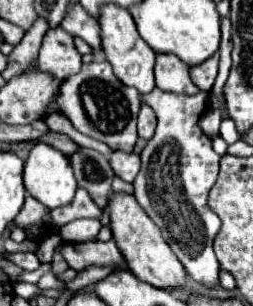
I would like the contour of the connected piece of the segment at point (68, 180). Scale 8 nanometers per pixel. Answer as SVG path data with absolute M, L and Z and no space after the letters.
M36 143L30 149L24 163L24 185L48 209L68 205L78 189L68 157L46 143Z

